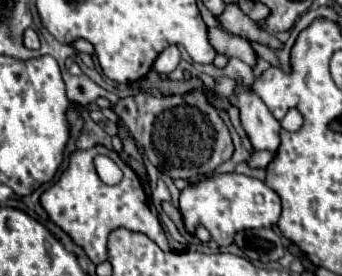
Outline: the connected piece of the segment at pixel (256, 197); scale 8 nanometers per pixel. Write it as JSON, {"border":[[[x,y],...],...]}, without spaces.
{"border":[[[238,173],[210,175],[196,185],[184,189],[180,195],[180,213],[184,217],[186,229],[194,233],[194,227],[202,223],[218,245],[230,245],[234,233],[242,229],[272,227],[278,221],[280,211],[280,197],[270,187],[266,187],[258,179]]]}

